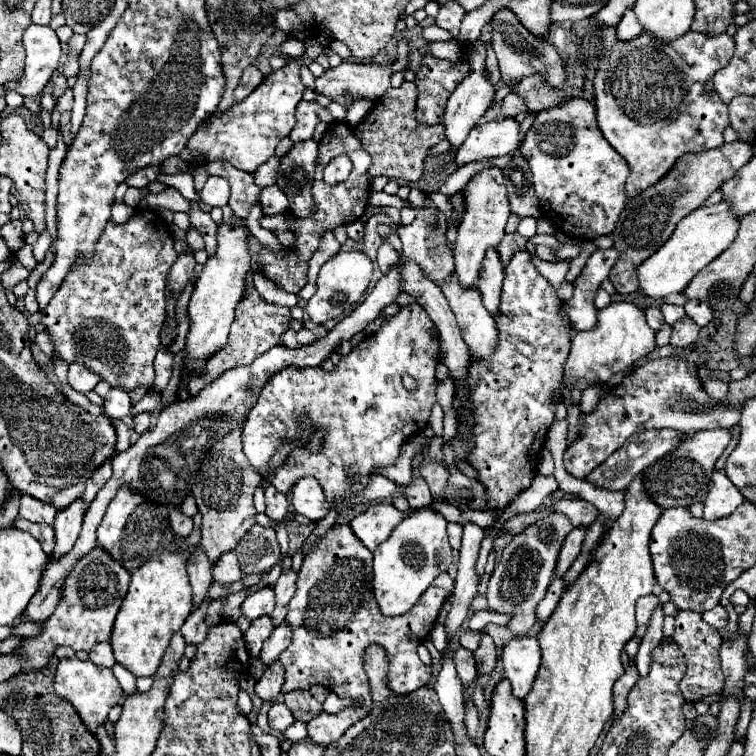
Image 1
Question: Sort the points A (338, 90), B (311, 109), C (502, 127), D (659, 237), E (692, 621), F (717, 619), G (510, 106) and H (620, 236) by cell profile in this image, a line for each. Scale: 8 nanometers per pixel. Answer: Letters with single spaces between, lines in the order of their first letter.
A
B
C
D H
E
F
G

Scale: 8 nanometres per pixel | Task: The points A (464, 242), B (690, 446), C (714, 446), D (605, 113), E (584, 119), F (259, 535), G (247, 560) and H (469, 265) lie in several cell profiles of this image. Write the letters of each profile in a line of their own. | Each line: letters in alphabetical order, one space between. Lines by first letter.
A H
B C
D
E
F G

